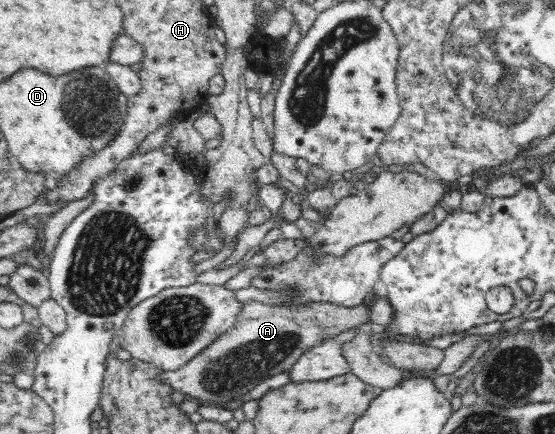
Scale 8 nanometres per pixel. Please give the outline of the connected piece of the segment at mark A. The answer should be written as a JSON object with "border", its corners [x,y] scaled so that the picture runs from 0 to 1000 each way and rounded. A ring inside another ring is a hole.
{"border":[[[683,684],[677,703],[659,696],[638,712],[598,707],[591,698],[508,707],[447,696],[436,703],[418,756],[400,765],[330,846],[315,855],[288,855],[279,876],[359,931],[420,940],[458,889],[524,850],[537,825],[569,788],[627,770],[654,747],[667,749],[672,742],[677,756],[690,753],[705,733],[706,707],[699,703],[695,684]]]}

